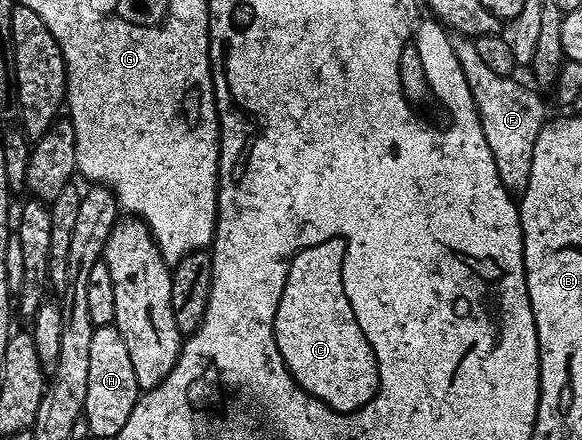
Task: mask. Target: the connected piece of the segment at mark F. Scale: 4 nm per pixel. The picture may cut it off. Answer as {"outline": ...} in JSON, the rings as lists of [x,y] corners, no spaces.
{"outline":[[[457,35],[452,38],[452,43],[453,57],[459,59],[459,67],[463,67],[467,87],[471,87],[473,102],[483,123],[483,135],[487,135],[487,147],[491,147],[491,155],[495,155],[499,179],[510,194],[520,195],[524,193],[527,179],[531,175],[531,155],[535,155],[535,139],[539,139],[539,131],[547,120],[545,105],[536,93],[536,88],[533,90],[520,85],[513,75],[495,75],[495,71],[491,71],[491,67],[487,67],[487,63],[483,63],[483,58],[479,56],[476,40]]]}

